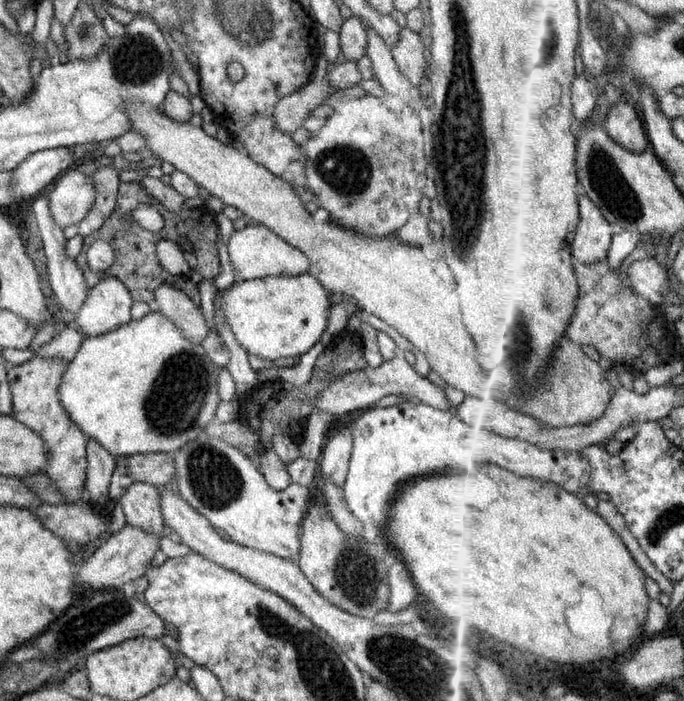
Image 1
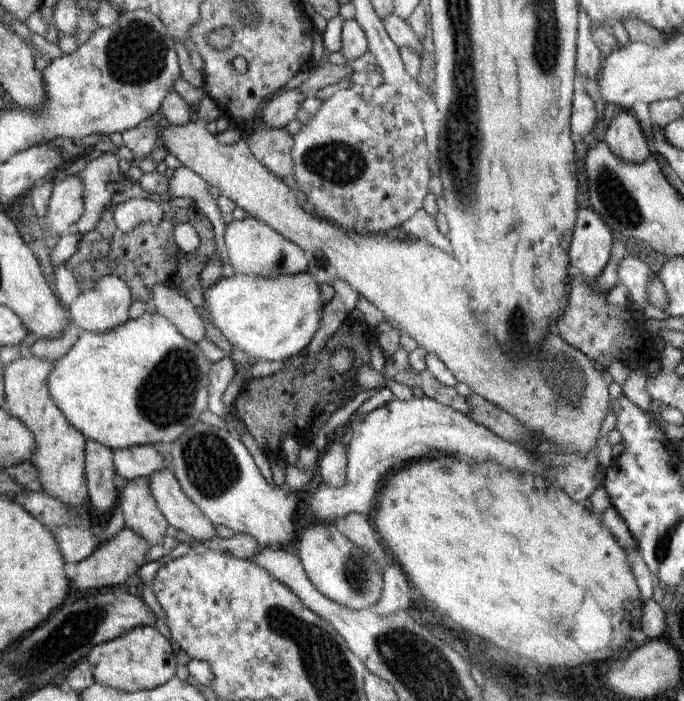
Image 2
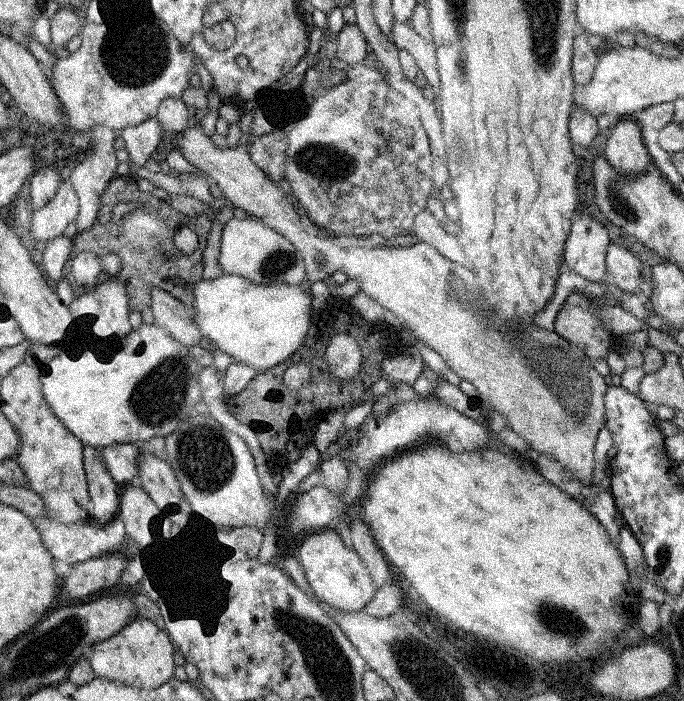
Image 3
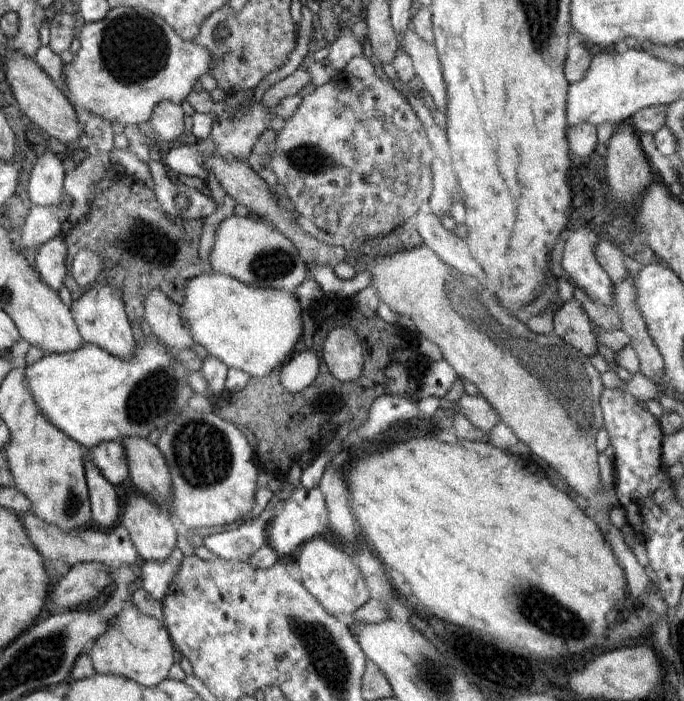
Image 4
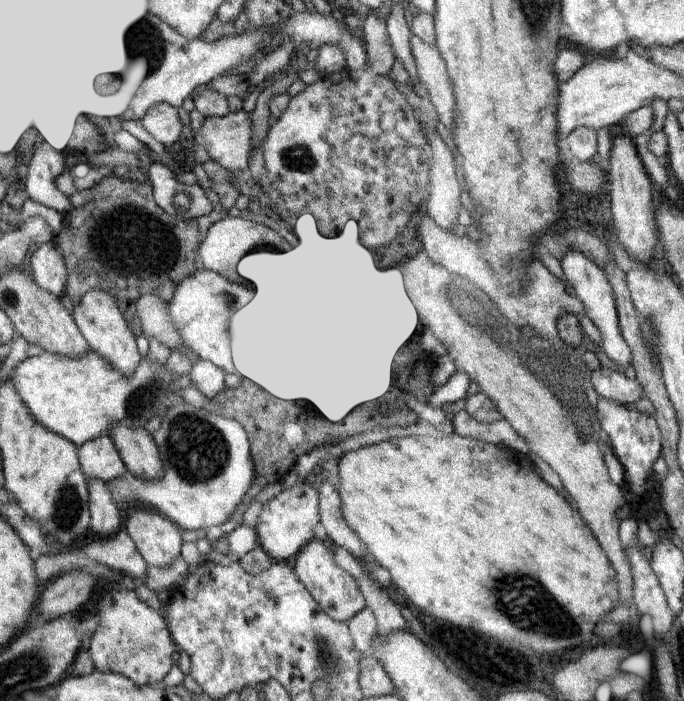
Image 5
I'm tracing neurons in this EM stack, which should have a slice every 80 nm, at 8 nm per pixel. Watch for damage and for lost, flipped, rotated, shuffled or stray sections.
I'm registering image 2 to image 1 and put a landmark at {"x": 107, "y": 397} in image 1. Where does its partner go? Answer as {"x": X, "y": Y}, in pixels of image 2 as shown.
{"x": 107, "y": 391}

